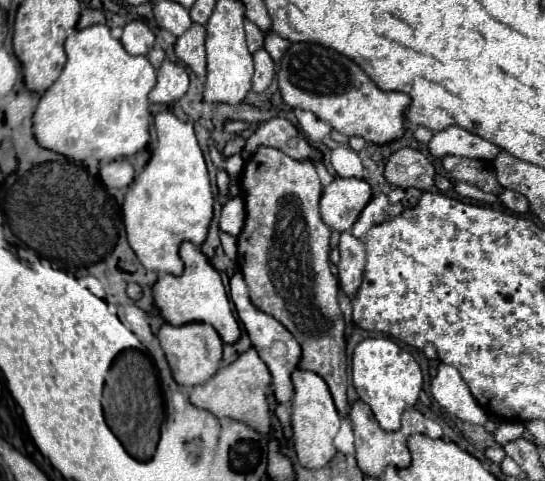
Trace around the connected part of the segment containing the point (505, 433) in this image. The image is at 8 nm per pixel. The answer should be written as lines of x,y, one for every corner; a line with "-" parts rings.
507,422
507,424
501,424
501,430
495,430
495,432
493,432
493,436
495,436
495,440
497,440
499,444
503,444
503,446
505,446
507,442
521,438
521,436
523,436
523,430
525,430
525,426
523,426
523,424

